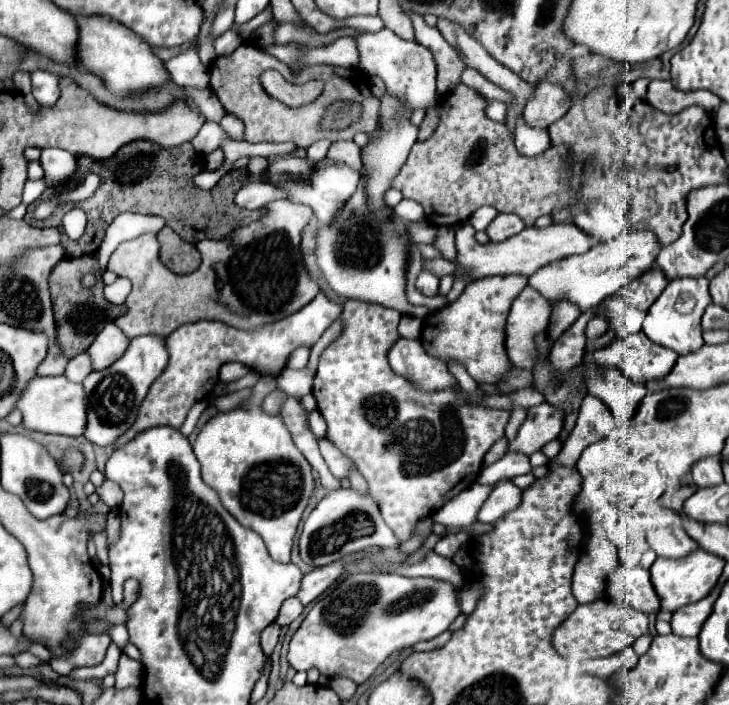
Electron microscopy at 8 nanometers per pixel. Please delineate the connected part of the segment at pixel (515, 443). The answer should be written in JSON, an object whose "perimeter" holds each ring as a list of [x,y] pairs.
{"perimeter":[[[550,403],[530,407],[528,417],[520,425],[516,437],[508,441],[508,451],[532,455],[534,451],[540,451],[548,441],[556,439],[562,427],[562,411],[558,411]]]}

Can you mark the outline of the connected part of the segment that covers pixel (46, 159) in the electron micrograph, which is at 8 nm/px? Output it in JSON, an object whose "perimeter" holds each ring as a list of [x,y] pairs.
{"perimeter":[[[42,149],[40,163],[44,167],[44,177],[48,187],[60,187],[64,179],[68,179],[76,171],[76,157],[64,149]]]}

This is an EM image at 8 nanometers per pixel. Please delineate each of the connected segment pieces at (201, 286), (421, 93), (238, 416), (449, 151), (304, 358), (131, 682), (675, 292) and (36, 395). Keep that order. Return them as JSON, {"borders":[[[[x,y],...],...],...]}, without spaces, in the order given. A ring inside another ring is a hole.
{"borders":[[[[272,201],[264,209],[268,211],[262,219],[236,229],[230,239],[200,241],[202,263],[190,275],[176,275],[162,265],[154,233],[121,243],[111,255],[107,270],[129,279],[132,293],[126,299],[128,311],[114,321],[117,327],[130,339],[140,335],[168,337],[180,325],[200,319],[218,319],[248,331],[280,321],[310,303],[320,287],[304,267],[300,239],[312,209],[290,201]]],[[[382,29],[378,33],[362,33],[356,35],[354,41],[358,43],[360,63],[358,67],[366,75],[376,75],[386,83],[386,89],[398,95],[410,109],[418,107],[434,107],[438,103],[436,93],[436,61],[432,51],[418,41],[404,41],[396,37],[390,29]]],[[[260,379],[254,385],[252,399],[244,407],[240,407],[236,411],[228,411],[228,413],[218,413],[216,417],[212,417],[196,437],[194,455],[198,457],[198,461],[202,465],[202,479],[218,493],[222,505],[228,509],[228,513],[242,527],[256,531],[264,539],[266,549],[274,561],[288,563],[298,521],[314,491],[314,479],[312,479],[312,467],[308,465],[304,455],[292,443],[292,437],[290,437],[288,429],[284,427],[282,419],[278,415],[266,415],[260,409],[264,397],[274,389],[276,389],[274,379]]],[[[458,85],[458,87],[450,93],[450,97],[446,97],[446,101],[442,103],[442,119],[440,119],[440,125],[438,125],[438,129],[434,131],[434,135],[432,135],[428,141],[416,141],[416,143],[414,143],[412,153],[408,155],[404,167],[400,169],[398,177],[396,177],[394,183],[392,183],[392,187],[396,187],[398,191],[402,191],[402,195],[404,195],[406,199],[414,199],[414,201],[418,201],[418,203],[424,207],[426,221],[428,221],[430,225],[456,225],[458,221],[466,221],[478,207],[490,205],[490,207],[494,207],[498,213],[514,213],[514,215],[518,215],[518,217],[526,223],[526,227],[532,227],[534,221],[536,221],[538,217],[542,217],[542,215],[560,211],[560,209],[564,209],[564,207],[568,207],[568,205],[572,205],[582,198],[595,199],[601,196],[604,183],[602,179],[597,174],[588,174],[588,171],[585,170],[572,169],[572,167],[568,165],[568,161],[566,161],[566,159],[568,159],[566,147],[562,145],[560,145],[560,147],[550,147],[550,149],[546,149],[544,153],[540,153],[538,157],[524,157],[524,155],[520,155],[520,153],[516,151],[514,141],[512,141],[512,133],[508,131],[508,127],[502,125],[502,123],[494,123],[492,119],[486,117],[486,107],[488,107],[488,101],[486,101],[484,95],[480,95],[478,91],[474,91],[474,89],[468,87],[468,85]],[[574,176],[580,179],[581,187],[577,192],[576,189],[572,189],[572,179],[574,179]]],[[[300,347],[300,349],[296,349],[294,353],[292,353],[292,357],[288,359],[288,367],[290,369],[304,369],[306,367],[306,363],[308,363],[308,355],[310,355],[310,349],[306,347]]],[[[126,655],[120,657],[120,665],[116,671],[116,689],[140,687],[143,682],[143,667],[139,661],[134,661]]],[[[684,277],[684,279],[674,279],[672,283],[666,285],[666,289],[662,291],[662,295],[656,299],[656,303],[650,307],[644,323],[642,323],[642,331],[658,345],[672,349],[674,353],[688,355],[694,353],[696,349],[700,349],[704,345],[702,339],[702,327],[700,327],[700,319],[704,309],[712,303],[710,293],[708,293],[708,279],[706,277]],[[684,297],[692,297],[694,307],[692,309],[680,309],[680,305],[676,307],[676,303],[680,303]]],[[[34,377],[24,389],[18,409],[24,415],[24,427],[40,433],[56,433],[68,437],[84,435],[86,425],[86,401],[84,387],[68,381],[66,377]]]]}

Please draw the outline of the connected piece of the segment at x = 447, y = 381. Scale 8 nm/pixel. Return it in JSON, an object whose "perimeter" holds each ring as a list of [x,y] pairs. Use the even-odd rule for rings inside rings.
{"perimeter":[[[400,337],[388,353],[388,363],[398,375],[414,381],[424,391],[458,387],[448,367],[442,361],[430,357],[420,341]]]}

